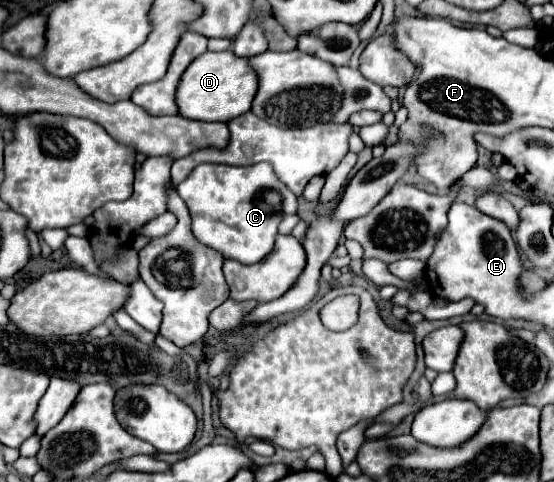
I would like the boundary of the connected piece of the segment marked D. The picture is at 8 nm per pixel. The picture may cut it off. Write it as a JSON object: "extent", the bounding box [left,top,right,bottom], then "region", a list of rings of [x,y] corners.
{"extent":[176,51,258,121],"region":[[[206,51],[196,57],[180,79],[176,103],[180,115],[198,121],[230,121],[252,109],[252,99],[258,91],[258,75],[246,57],[236,57],[232,51]]]}

